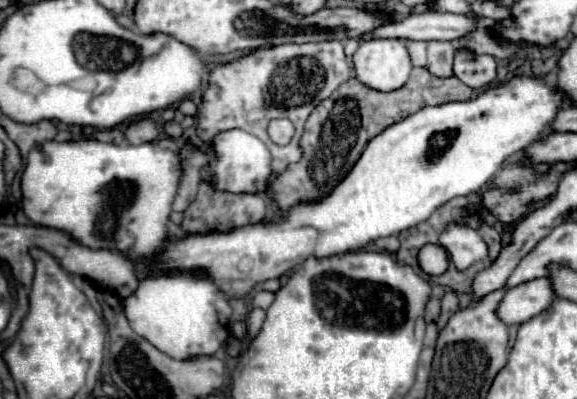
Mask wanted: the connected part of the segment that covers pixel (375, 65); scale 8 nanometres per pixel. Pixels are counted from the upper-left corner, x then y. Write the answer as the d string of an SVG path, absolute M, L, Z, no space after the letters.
M365 40L353 54L357 80L381 92L401 88L411 76L411 58L403 40Z

